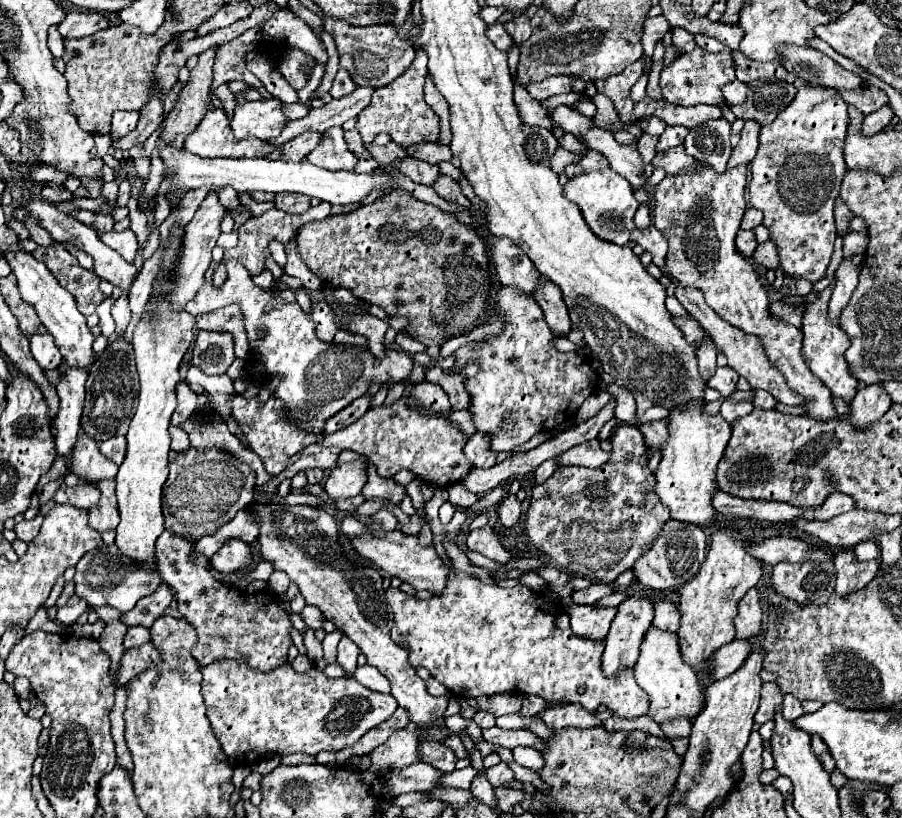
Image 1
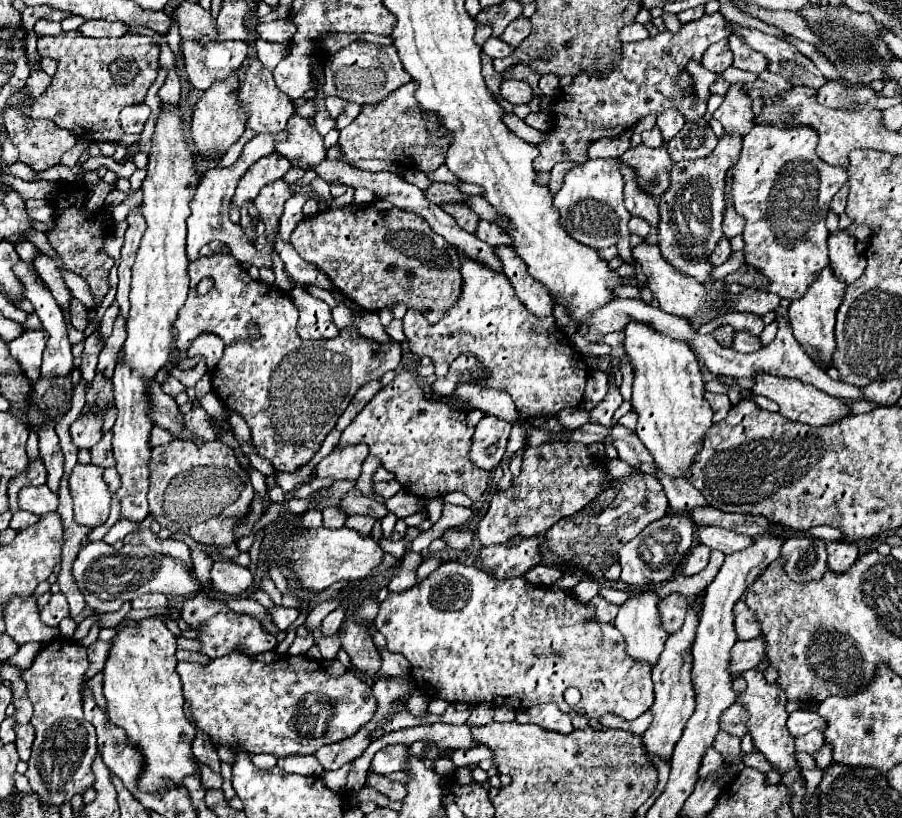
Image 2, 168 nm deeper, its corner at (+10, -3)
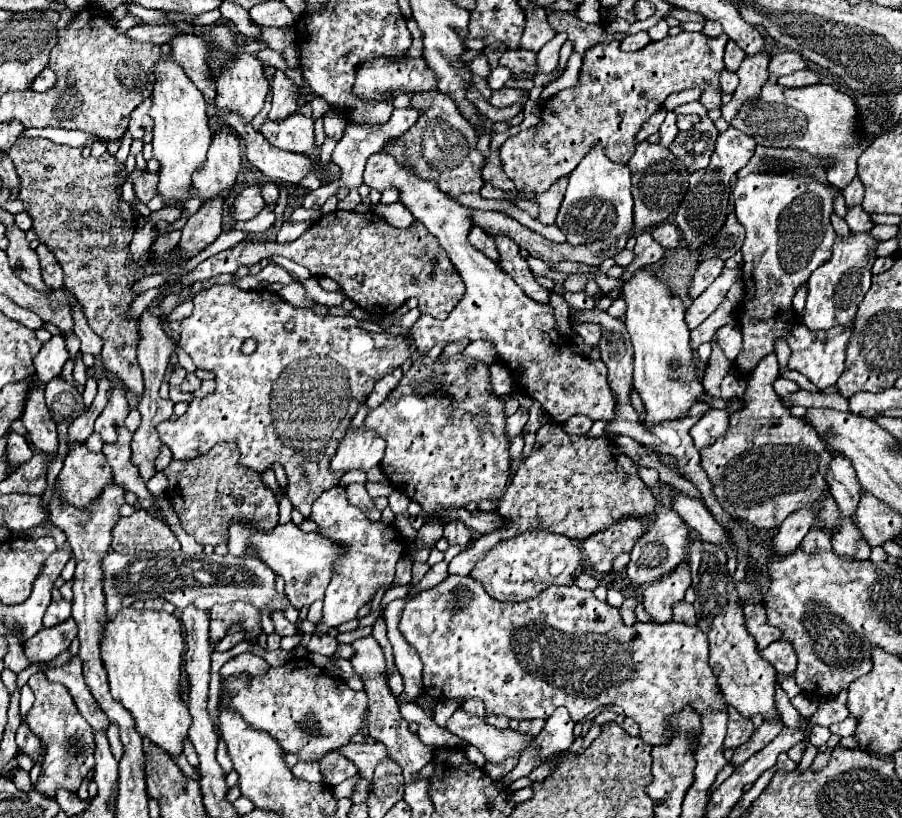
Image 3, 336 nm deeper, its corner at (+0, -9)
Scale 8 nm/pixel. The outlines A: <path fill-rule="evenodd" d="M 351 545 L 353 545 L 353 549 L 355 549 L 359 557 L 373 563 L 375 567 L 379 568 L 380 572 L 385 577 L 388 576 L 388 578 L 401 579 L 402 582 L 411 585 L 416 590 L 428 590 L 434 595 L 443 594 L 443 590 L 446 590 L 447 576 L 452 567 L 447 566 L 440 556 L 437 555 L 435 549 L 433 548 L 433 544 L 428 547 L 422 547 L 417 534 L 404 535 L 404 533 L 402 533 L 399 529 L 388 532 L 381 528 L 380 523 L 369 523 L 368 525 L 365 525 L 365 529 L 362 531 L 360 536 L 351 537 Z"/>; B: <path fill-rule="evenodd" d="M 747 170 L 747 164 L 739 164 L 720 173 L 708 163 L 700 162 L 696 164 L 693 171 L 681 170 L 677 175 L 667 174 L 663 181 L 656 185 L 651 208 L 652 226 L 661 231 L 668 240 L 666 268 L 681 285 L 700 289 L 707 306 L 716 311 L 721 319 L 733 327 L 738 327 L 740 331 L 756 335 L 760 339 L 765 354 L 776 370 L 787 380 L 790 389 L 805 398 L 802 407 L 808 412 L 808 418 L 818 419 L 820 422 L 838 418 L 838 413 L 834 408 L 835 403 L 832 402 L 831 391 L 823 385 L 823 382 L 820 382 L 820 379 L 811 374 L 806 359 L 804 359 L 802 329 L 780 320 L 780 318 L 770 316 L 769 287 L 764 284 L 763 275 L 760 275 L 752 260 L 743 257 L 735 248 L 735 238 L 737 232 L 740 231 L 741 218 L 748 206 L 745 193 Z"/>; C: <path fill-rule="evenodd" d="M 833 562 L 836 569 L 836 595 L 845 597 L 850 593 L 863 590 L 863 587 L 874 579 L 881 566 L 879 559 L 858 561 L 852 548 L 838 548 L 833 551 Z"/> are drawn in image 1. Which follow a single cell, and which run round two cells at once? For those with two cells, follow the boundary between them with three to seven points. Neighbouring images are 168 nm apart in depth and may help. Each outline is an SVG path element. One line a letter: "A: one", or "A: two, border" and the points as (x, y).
A: one
B: one
C: one

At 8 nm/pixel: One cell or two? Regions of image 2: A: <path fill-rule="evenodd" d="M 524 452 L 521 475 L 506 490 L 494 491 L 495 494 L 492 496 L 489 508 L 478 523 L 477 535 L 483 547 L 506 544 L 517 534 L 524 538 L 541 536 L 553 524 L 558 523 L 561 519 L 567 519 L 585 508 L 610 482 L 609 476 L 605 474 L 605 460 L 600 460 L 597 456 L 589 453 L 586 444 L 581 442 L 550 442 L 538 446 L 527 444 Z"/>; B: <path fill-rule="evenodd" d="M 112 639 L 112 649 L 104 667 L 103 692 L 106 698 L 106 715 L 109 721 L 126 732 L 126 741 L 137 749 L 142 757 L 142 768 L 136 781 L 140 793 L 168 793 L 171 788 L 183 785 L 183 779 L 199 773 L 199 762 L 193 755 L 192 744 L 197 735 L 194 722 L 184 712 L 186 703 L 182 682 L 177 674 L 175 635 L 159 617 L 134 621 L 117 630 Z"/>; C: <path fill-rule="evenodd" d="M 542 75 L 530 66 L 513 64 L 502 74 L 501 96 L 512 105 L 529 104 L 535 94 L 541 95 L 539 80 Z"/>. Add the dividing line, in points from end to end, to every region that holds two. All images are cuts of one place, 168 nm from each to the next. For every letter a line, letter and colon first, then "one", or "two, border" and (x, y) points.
A: one
B: one
C: two, border (502, 81), (509, 78), (524, 79), (535, 93)

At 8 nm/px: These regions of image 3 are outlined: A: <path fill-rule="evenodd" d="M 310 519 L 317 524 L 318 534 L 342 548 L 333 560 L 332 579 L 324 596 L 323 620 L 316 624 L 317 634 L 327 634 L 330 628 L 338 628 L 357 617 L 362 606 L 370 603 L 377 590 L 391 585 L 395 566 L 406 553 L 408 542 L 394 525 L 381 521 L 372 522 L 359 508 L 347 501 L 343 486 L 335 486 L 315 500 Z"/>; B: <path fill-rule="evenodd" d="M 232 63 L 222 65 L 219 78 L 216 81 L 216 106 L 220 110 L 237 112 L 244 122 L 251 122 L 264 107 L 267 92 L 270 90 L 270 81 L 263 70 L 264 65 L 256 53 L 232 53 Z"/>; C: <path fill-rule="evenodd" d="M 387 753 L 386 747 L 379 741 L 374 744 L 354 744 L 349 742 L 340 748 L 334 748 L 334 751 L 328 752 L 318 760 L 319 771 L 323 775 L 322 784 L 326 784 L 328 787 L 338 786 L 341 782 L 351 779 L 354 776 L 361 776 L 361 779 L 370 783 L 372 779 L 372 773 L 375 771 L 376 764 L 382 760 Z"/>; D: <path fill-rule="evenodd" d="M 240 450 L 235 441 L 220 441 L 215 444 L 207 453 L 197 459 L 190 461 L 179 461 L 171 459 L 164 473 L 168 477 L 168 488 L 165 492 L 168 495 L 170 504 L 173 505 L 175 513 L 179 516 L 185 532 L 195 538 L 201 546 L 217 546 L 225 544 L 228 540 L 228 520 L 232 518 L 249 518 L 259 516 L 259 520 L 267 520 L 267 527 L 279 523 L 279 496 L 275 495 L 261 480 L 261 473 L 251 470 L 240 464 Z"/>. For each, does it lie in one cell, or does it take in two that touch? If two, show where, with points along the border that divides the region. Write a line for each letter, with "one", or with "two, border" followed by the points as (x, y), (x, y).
A: one
B: one
C: two, border (334, 751), (348, 759), (357, 769), (358, 774)
D: one

